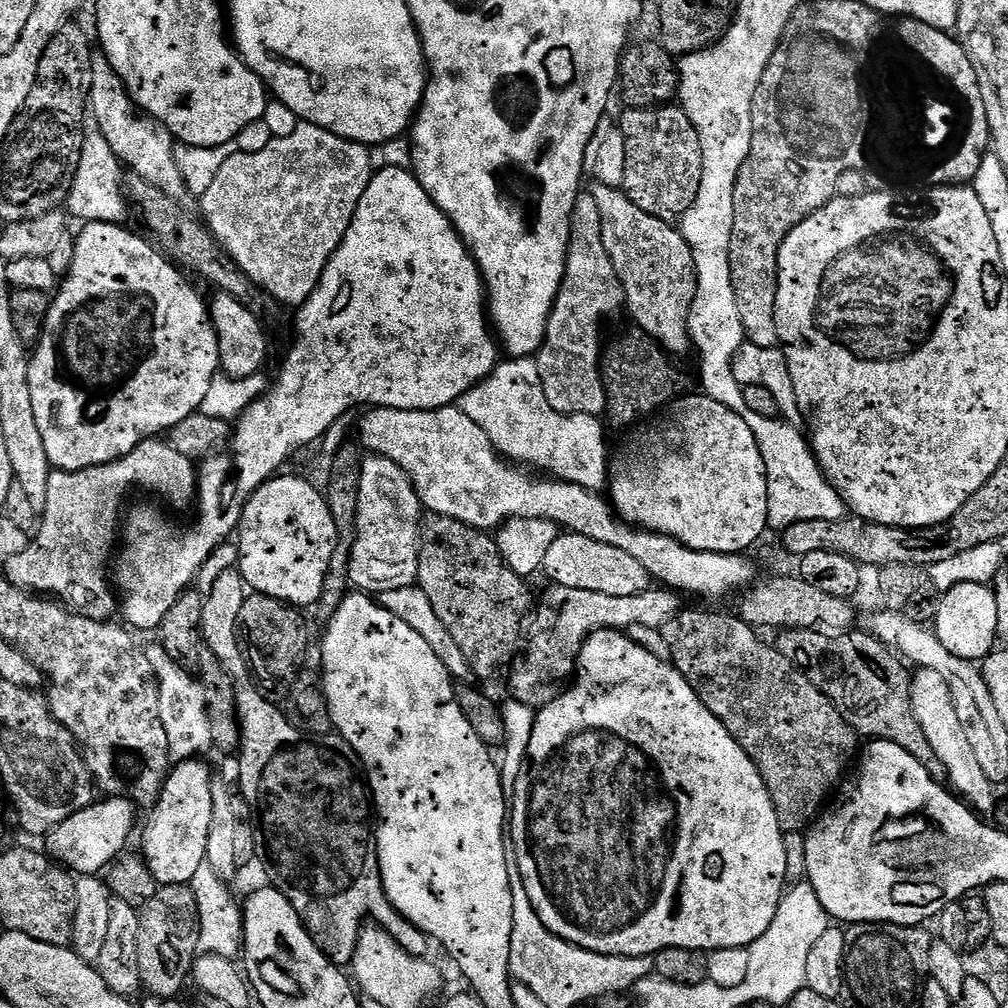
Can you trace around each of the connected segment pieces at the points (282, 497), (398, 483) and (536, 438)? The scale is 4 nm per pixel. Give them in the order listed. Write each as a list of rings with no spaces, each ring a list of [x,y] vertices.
[[[285,474],[277,475],[275,478],[270,478],[266,483],[256,491],[250,499],[248,505],[244,507],[240,514],[240,527],[238,529],[238,547],[240,549],[240,563],[238,565],[240,573],[244,576],[244,583],[253,593],[273,596],[279,600],[284,600],[293,606],[305,606],[304,604],[315,605],[319,601],[320,595],[323,593],[323,584],[326,582],[328,574],[328,563],[334,554],[336,544],[336,528],[334,518],[331,517],[331,512],[328,509],[328,504],[325,497],[322,495],[321,489],[309,484],[307,479],[296,476],[284,476]]]
[[[374,456],[363,457],[361,482],[358,486],[357,536],[349,560],[348,579],[353,589],[365,594],[379,594],[386,590],[402,590],[413,587],[419,581],[420,529],[422,527],[422,505],[410,478],[390,458]]]
[[[508,358],[505,361],[505,364],[504,361],[497,363],[492,373],[478,381],[458,402],[466,418],[482,426],[486,438],[490,438],[492,445],[505,460],[529,469],[541,468],[544,471],[541,473],[562,480],[565,484],[577,484],[593,490],[603,489],[603,484],[605,487],[610,480],[610,452],[608,456],[608,444],[604,441],[601,421],[594,416],[563,416],[558,410],[554,410],[540,385],[540,371],[535,359]]]

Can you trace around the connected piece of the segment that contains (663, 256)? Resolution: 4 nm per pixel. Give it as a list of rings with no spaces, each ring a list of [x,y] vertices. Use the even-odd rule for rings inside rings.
[[[596,184],[591,194],[602,214],[606,252],[624,283],[626,312],[636,319],[635,327],[651,336],[665,352],[676,358],[686,355],[694,344],[688,326],[696,297],[696,263],[692,248],[679,227],[639,209],[623,190]]]

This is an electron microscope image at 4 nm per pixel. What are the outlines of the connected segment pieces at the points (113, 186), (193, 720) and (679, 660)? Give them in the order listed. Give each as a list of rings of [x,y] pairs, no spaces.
[[[103,134],[95,135],[89,135],[84,141],[80,165],[76,171],[74,186],[66,201],[66,208],[75,219],[77,216],[80,222],[123,225],[125,223],[124,215],[128,212],[128,204],[130,208],[130,200],[126,195],[126,184],[124,188],[126,172],[105,136]]]
[[[160,643],[145,647],[147,658],[159,681],[159,714],[166,732],[168,757],[171,761],[184,763],[204,756],[213,749],[212,730],[207,713],[207,700],[202,682],[189,670],[176,664],[164,651]]]
[[[682,610],[669,624],[664,625],[662,633],[670,650],[671,661],[688,679],[710,714],[714,714],[714,718],[718,718],[718,722],[730,730],[738,746],[746,750],[760,771],[762,782],[774,802],[780,827],[788,834],[803,833],[813,823],[811,820],[821,815],[820,807],[843,778],[852,755],[853,760],[857,755],[857,733],[848,725],[834,701],[822,694],[822,690],[810,682],[808,675],[797,670],[775,646],[763,644],[760,641],[761,633],[740,619],[739,615]]]

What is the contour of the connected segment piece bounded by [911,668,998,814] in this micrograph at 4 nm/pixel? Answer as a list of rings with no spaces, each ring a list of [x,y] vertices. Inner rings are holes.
[[[929,668],[917,669],[912,679],[911,702],[914,706],[915,717],[918,718],[919,725],[922,726],[931,748],[936,757],[946,766],[951,787],[977,813],[985,814],[984,812],[988,811],[991,813],[998,804],[997,789],[990,782],[990,778],[982,774],[982,766],[974,754],[974,746],[966,740],[964,724],[959,721],[957,710],[954,708],[951,685],[937,671]]]

